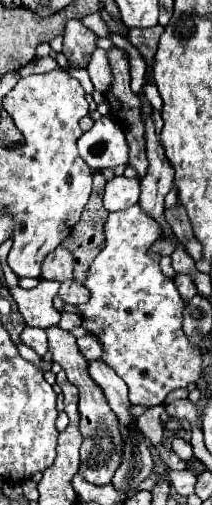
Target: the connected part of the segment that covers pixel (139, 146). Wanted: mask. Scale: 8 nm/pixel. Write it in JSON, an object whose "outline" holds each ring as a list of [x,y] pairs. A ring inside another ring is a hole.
{"outline":[[[112,47],[106,51],[108,55],[108,63],[110,63],[110,69],[112,69],[112,83],[110,83],[110,89],[104,93],[108,103],[110,103],[110,117],[120,125],[124,127],[124,135],[126,135],[126,141],[128,141],[128,165],[132,169],[136,169],[138,177],[144,177],[146,171],[148,171],[148,159],[146,159],[146,135],[144,135],[144,113],[142,113],[142,101],[136,93],[132,93],[130,89],[130,65],[128,65],[128,53],[120,47]]]}

